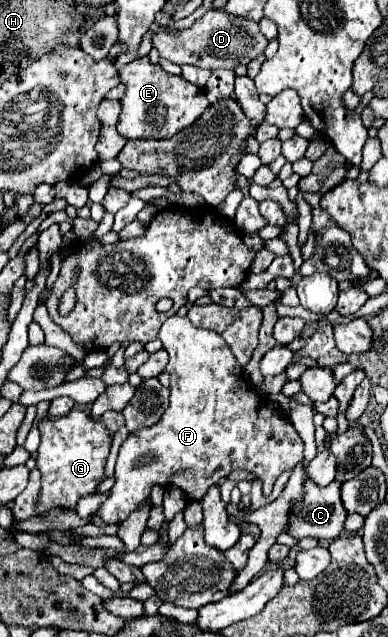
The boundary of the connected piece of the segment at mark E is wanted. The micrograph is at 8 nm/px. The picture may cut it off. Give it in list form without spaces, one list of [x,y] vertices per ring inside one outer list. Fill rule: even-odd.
[[[149,56],[135,58],[119,70],[119,78],[125,84],[125,96],[121,100],[123,110],[117,124],[117,132],[127,140],[137,138],[173,138],[177,132],[191,126],[209,108],[205,92],[195,84],[183,80],[181,76],[171,76],[163,72]]]

